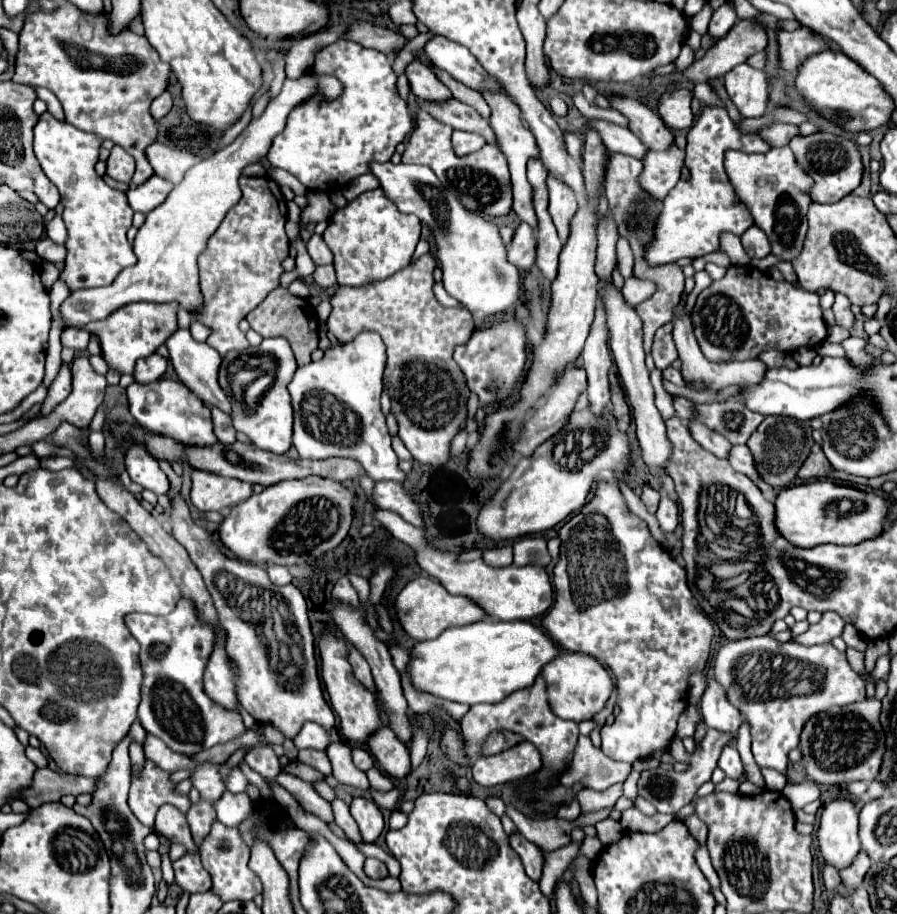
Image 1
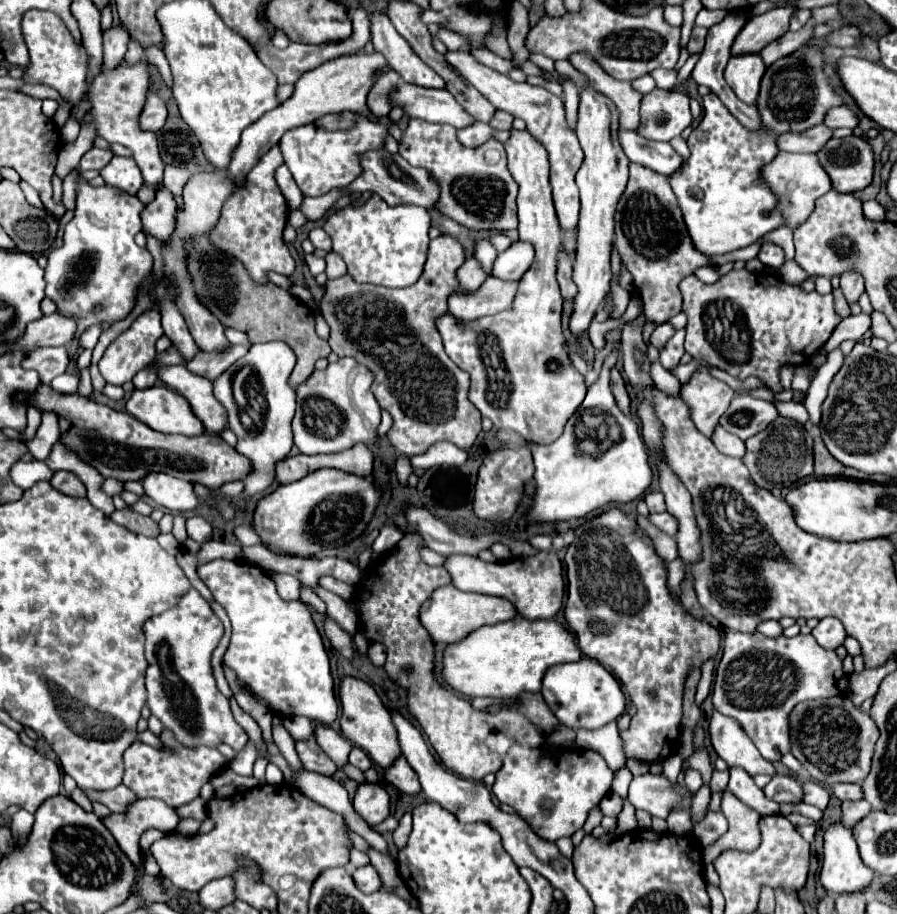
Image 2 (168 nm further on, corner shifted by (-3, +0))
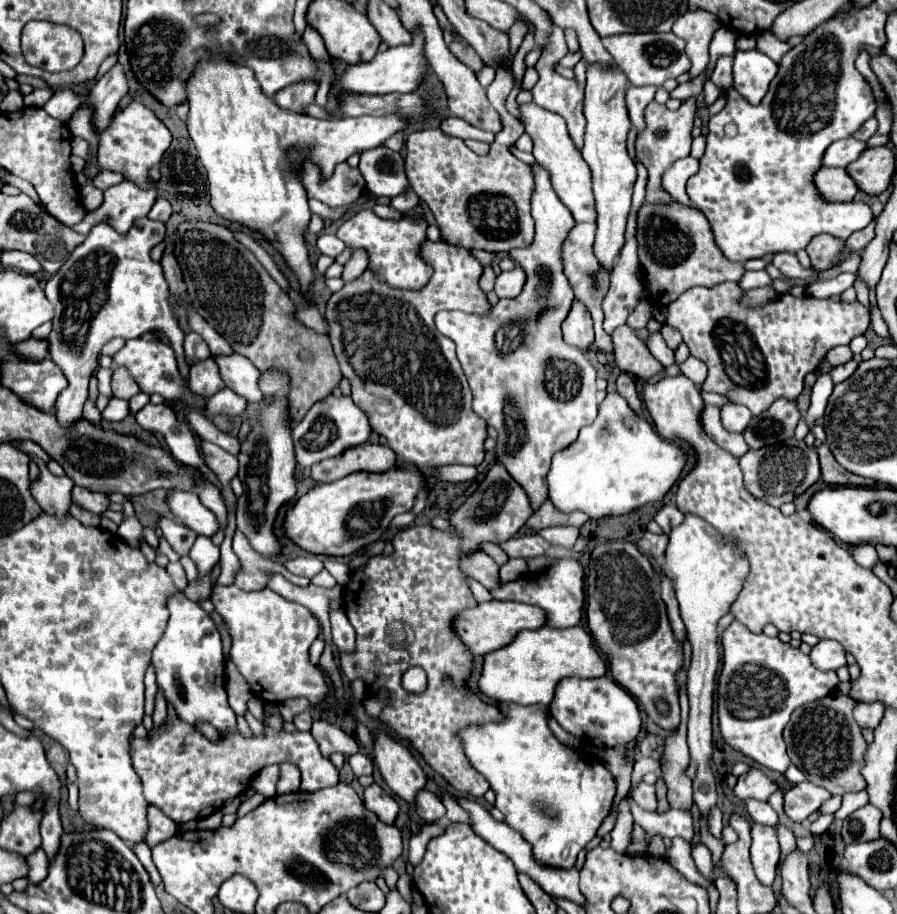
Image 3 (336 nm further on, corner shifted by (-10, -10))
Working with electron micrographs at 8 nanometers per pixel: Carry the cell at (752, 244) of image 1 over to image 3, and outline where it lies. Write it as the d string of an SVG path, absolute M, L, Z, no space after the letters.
M782 252L782 254L776 254L774 260L772 260L772 264L774 264L784 276L788 276L788 278L810 278L812 274L816 274L814 268L804 270L804 268L800 266L796 254L790 254L790 252L786 252L786 254L784 254L784 252Z

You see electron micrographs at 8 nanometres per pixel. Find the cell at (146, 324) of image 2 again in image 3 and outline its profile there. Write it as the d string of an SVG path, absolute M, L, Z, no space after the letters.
M116 368L112 374L112 394L116 398L124 398L130 400L134 394L138 394L140 388L138 384L128 376L126 368Z

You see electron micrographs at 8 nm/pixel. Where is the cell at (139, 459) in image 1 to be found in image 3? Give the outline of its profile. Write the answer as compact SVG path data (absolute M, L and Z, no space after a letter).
M172 490L166 496L166 504L168 504L172 516L176 516L178 522L182 522L184 526L192 528L196 534L212 536L220 528L216 516L192 492Z

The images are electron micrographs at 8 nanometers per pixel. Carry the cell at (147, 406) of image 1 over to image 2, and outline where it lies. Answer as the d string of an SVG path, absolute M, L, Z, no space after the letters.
M165 386L135 390L127 400L127 412L161 434L201 436L203 426L185 398Z

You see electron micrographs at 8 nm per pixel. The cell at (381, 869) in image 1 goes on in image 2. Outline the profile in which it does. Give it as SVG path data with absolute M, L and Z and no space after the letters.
M363 866L363 868L355 868L351 870L351 876L353 876L353 882L355 886L363 892L363 894L371 894L371 892L377 892L381 890L381 880L377 876L377 872L373 870L373 866Z

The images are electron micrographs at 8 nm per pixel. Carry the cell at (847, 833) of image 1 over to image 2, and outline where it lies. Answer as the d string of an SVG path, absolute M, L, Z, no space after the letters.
M833 824L825 832L825 852L819 880L825 890L835 894L865 892L871 886L873 870L869 870L857 852L853 832L841 824Z

